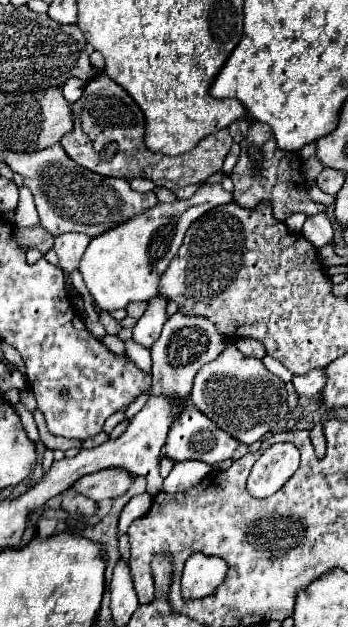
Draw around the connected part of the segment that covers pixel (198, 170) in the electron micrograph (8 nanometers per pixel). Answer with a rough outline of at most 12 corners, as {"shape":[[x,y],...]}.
{"shape":[[105,72],[73,104],[67,156],[177,190],[217,174],[229,130],[181,156],[143,142],[145,116]]}

